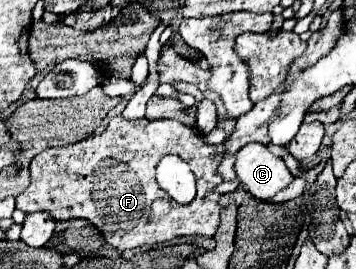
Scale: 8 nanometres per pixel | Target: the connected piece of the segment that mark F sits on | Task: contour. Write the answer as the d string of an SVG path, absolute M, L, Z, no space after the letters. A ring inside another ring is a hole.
M116 116L104 132L66 148L46 148L40 152L30 164L30 186L16 196L16 208L28 214L48 212L56 222L86 218L120 252L144 244L168 242L178 236L212 238L220 224L220 206L206 202L204 196L222 182L218 174L222 158L216 156L224 152L222 144L206 144L198 128L174 120L124 120ZM166 154L178 154L192 166L196 176L198 194L186 206L174 202L156 182L156 166ZM106 160L118 164L104 164Z

